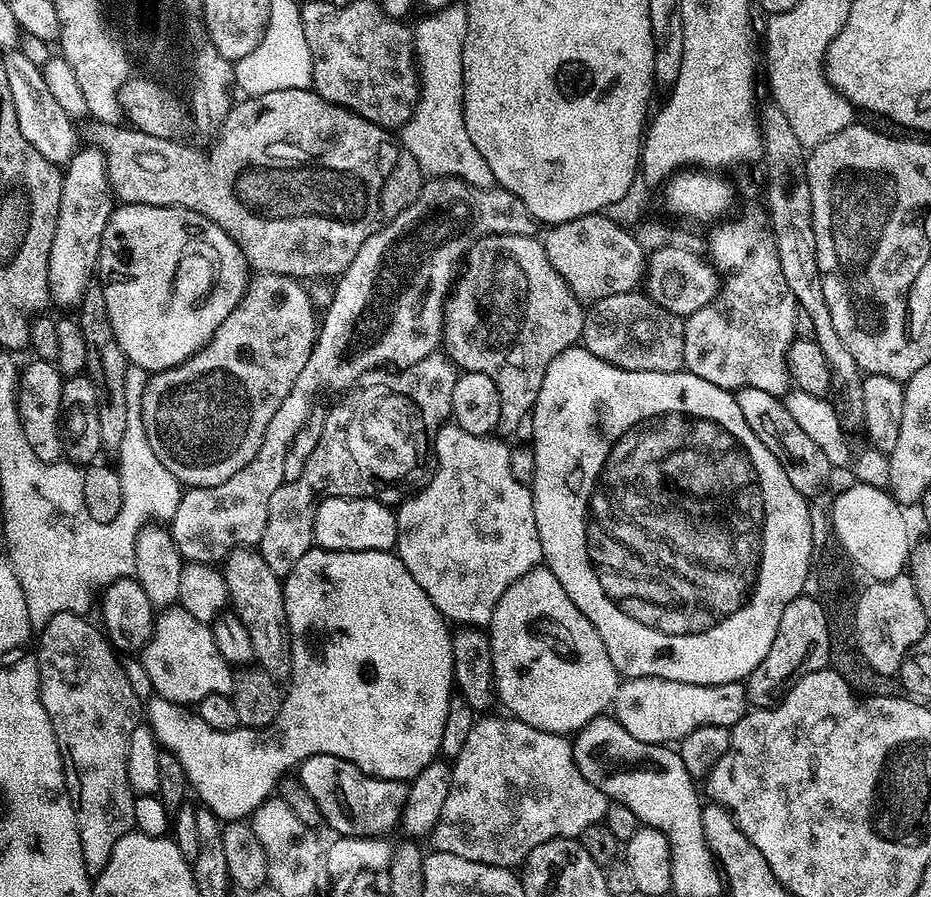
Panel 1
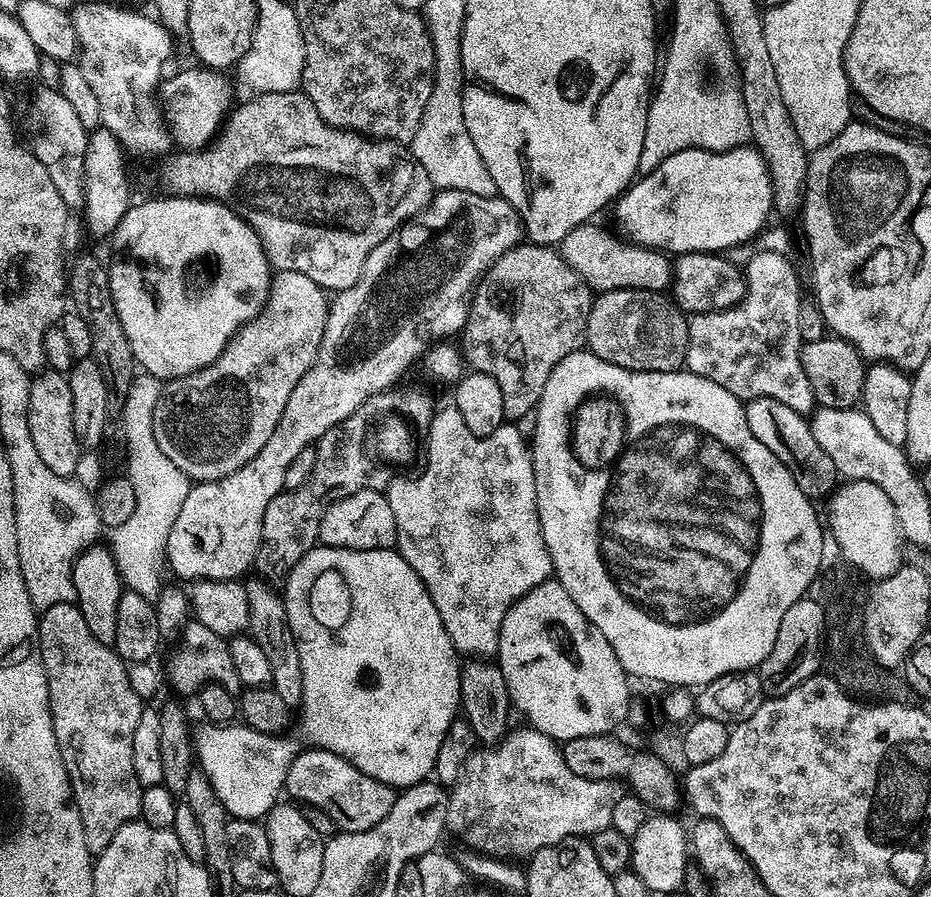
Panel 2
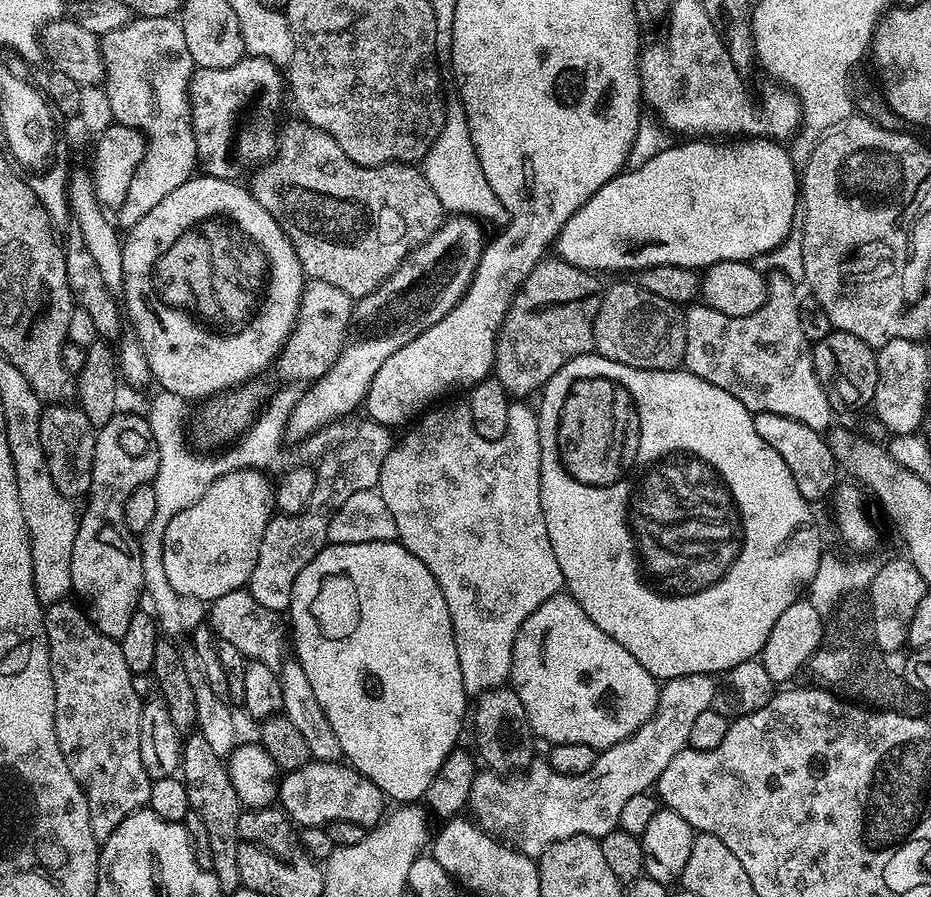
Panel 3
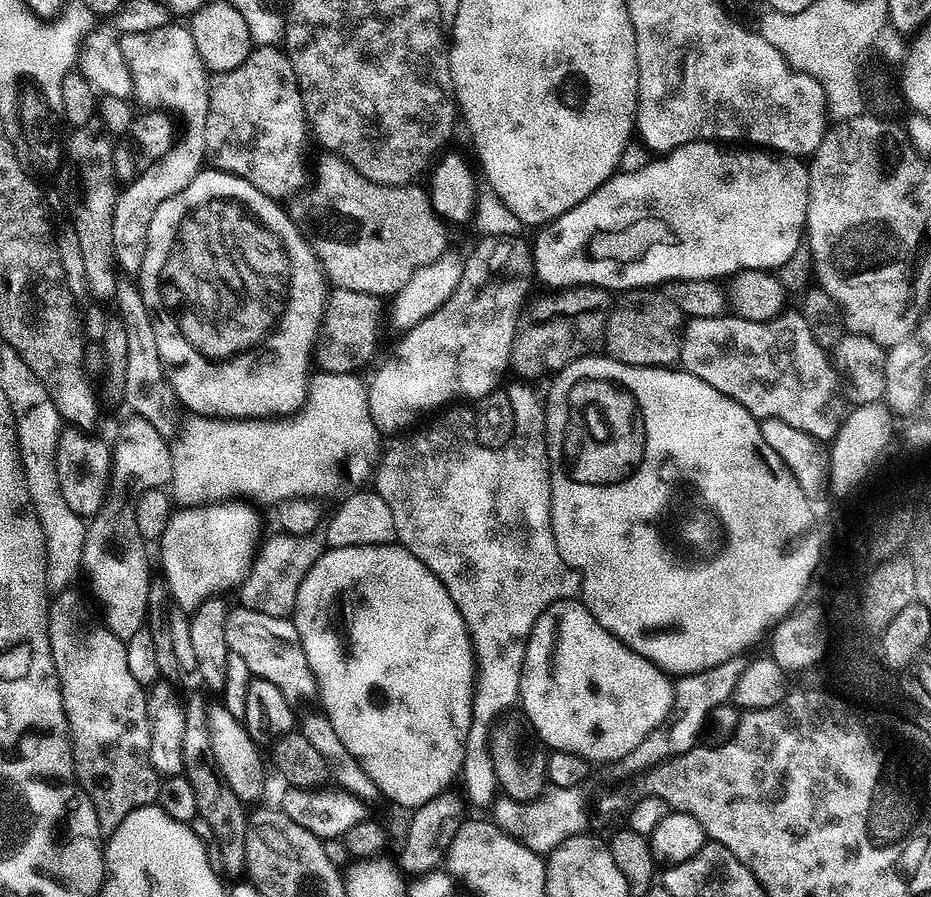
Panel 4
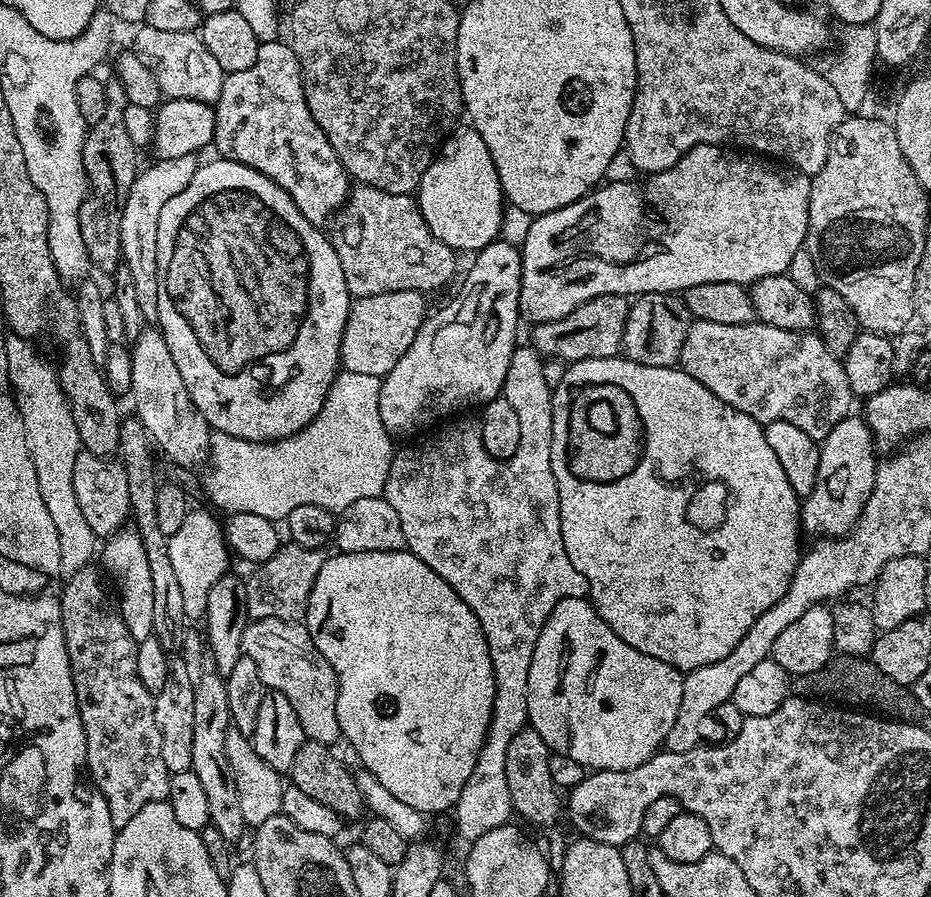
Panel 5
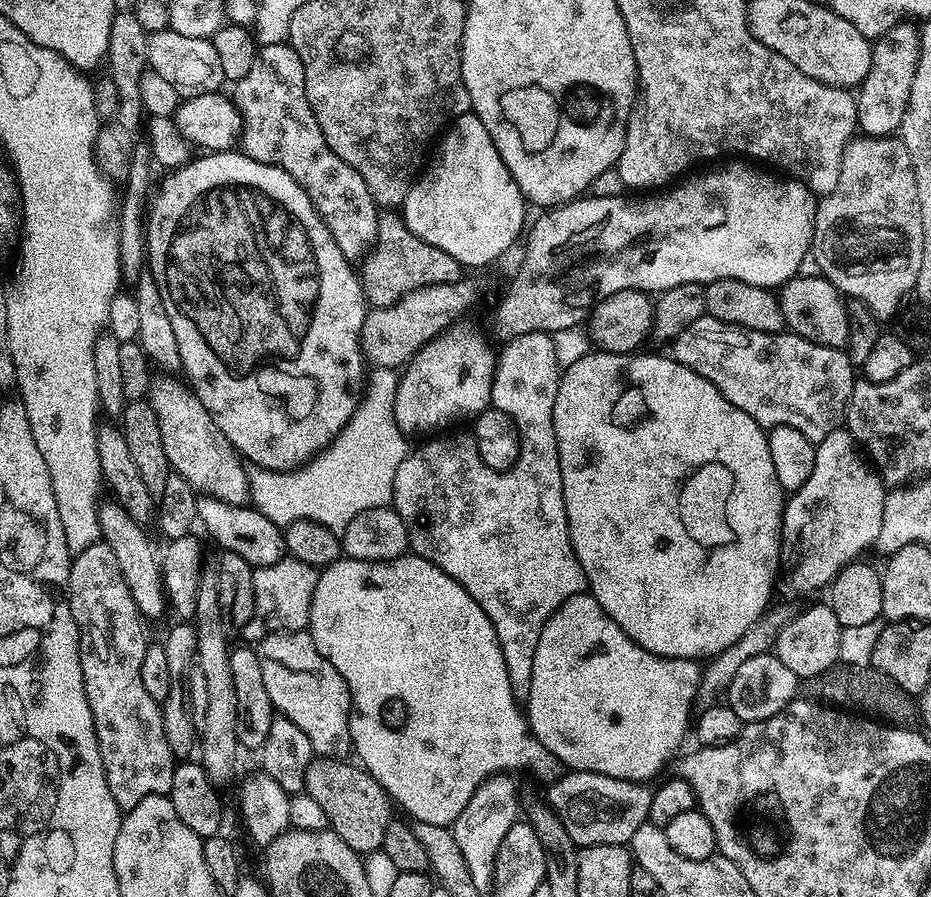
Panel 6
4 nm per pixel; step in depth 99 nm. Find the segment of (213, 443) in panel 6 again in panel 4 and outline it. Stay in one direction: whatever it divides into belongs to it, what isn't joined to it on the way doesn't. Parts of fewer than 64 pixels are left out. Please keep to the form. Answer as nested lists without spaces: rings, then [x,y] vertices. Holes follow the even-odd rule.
[[[117,279],[114,303],[120,311],[118,323],[126,330],[124,404],[132,407],[131,411],[135,415],[148,419],[156,428],[167,429],[168,419],[172,416],[172,404],[177,403],[177,398],[168,384],[168,373],[164,370],[164,363],[158,358],[158,342],[154,339],[152,319],[146,310],[146,304],[142,302],[142,294],[135,279]]]

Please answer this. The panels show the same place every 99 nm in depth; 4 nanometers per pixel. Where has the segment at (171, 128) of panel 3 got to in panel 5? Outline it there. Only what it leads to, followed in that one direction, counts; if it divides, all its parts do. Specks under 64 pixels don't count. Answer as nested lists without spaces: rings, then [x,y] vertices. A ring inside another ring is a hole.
[[[147,26],[137,32],[140,33],[136,36],[134,51],[140,55],[142,62],[146,62],[146,66],[150,66],[165,97],[190,98],[215,105],[216,99],[222,94],[222,82],[226,74],[196,32],[171,32],[169,28],[158,30]],[[195,155],[155,163],[145,172],[143,169],[133,182],[124,203],[124,217],[120,226],[122,264],[130,270],[138,296],[138,310],[148,322],[155,322],[158,318],[158,218],[162,214],[162,206],[166,206],[174,194],[182,194],[182,190],[190,186],[190,178],[194,178],[198,167]]]

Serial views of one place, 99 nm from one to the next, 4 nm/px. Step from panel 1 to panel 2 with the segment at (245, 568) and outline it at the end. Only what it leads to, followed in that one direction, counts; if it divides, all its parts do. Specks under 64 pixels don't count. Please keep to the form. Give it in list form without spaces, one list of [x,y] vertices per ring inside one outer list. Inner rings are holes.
[[[252,578],[252,581],[244,584],[250,602],[250,635],[258,642],[258,646],[262,646],[266,659],[270,661],[270,686],[282,697],[282,702],[296,706],[303,701],[302,661],[299,660],[296,644],[292,641],[292,631],[288,625],[288,615],[281,593],[272,588],[275,587],[269,586],[260,578]]]

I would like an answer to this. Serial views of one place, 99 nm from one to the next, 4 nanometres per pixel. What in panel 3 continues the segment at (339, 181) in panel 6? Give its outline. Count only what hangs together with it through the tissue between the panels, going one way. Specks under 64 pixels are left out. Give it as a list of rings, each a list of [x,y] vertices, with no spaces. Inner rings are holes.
[[[245,55],[234,66],[196,68],[188,81],[188,106],[199,167],[214,178],[239,181],[244,171],[271,157],[278,144],[276,107],[283,96],[285,77],[266,58]]]

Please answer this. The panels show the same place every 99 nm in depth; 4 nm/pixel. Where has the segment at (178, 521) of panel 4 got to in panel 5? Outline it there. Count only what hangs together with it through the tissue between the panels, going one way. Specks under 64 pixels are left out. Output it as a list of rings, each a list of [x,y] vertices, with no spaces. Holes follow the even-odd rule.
[[[190,510],[186,514],[186,518],[182,522],[182,526],[178,526],[178,530],[174,530],[174,534],[168,537],[169,552],[171,565],[174,566],[175,577],[178,578],[179,587],[183,595],[184,615],[189,621],[203,621],[204,611],[206,610],[206,598],[210,594],[210,586],[214,586],[214,582],[218,582],[218,578],[229,575],[228,556],[230,557],[230,549],[225,540],[224,529],[221,521],[216,521],[208,512],[196,512]]]

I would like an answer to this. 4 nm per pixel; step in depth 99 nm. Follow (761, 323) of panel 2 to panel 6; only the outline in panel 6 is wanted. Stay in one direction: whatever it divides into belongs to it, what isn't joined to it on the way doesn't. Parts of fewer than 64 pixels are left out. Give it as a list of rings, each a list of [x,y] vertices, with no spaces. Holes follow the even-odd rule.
[[[707,314],[699,316],[694,322],[690,322],[690,326],[686,326],[682,330],[682,334],[678,334],[675,340],[671,341],[670,348],[672,348],[670,349],[672,359],[678,361],[682,366],[694,370],[694,374],[698,374],[710,381],[729,402],[734,406],[738,406],[738,410],[750,414],[750,418],[754,418],[754,422],[758,422],[761,428],[765,430],[771,430],[778,426],[790,426],[794,430],[802,430],[802,434],[806,434],[806,438],[819,442],[826,438],[826,434],[830,434],[836,428],[841,427],[842,421],[845,419],[848,411],[848,399],[852,393],[852,385],[854,383],[854,375],[852,376],[854,365],[849,362],[847,351],[815,344],[806,338],[795,336],[793,332],[787,330],[783,332],[759,332],[749,328],[740,328],[736,324],[727,324]]]

